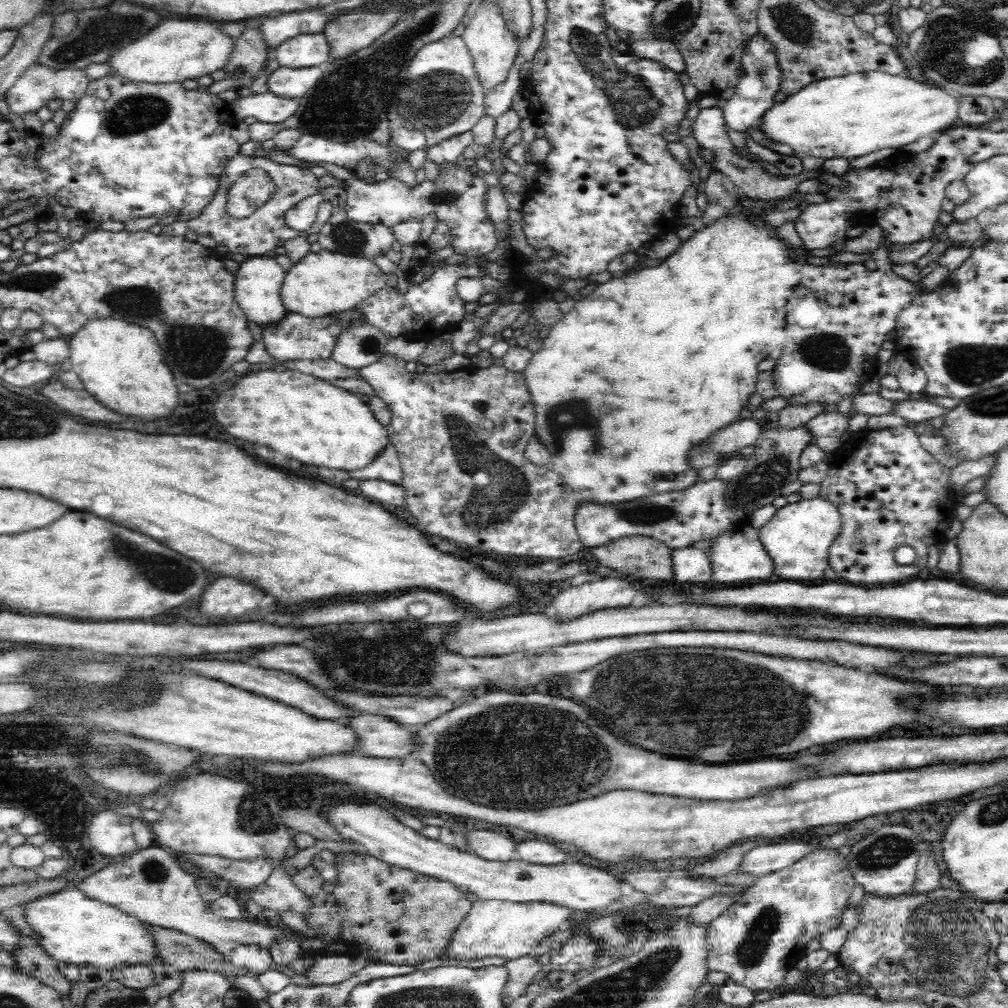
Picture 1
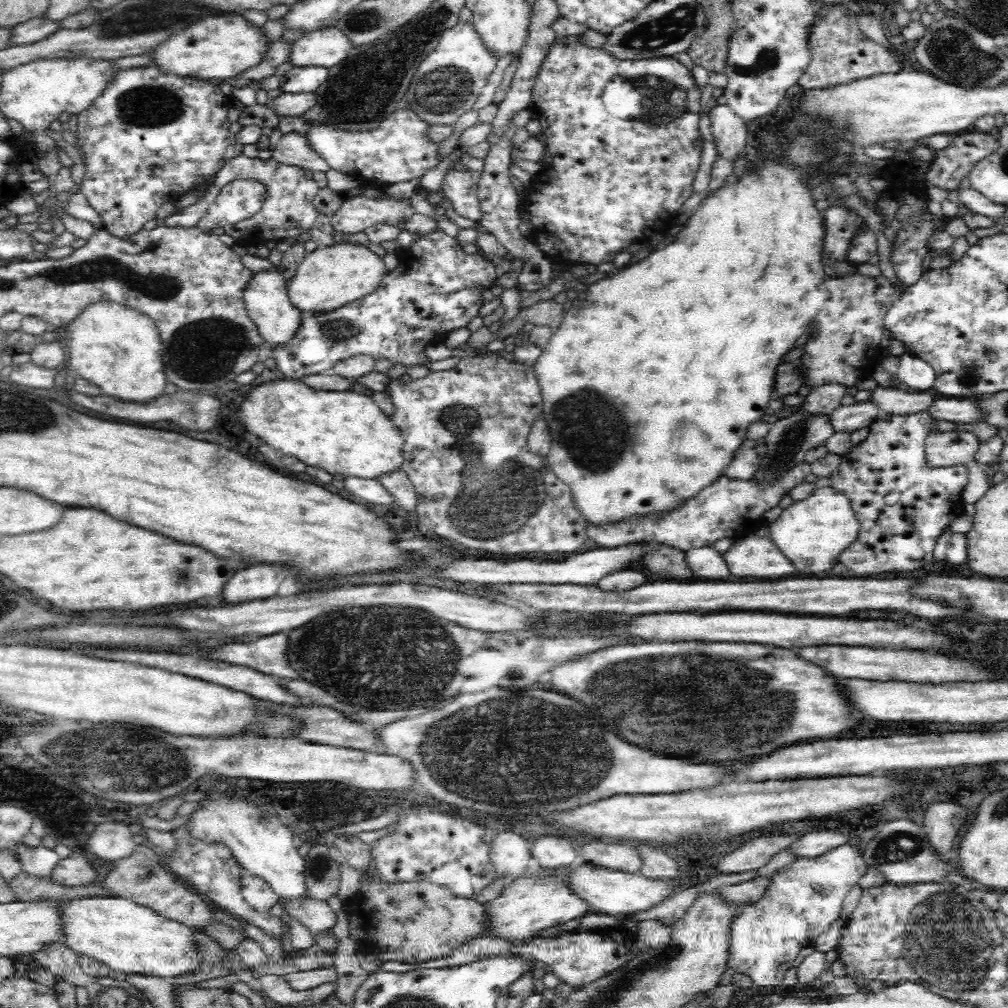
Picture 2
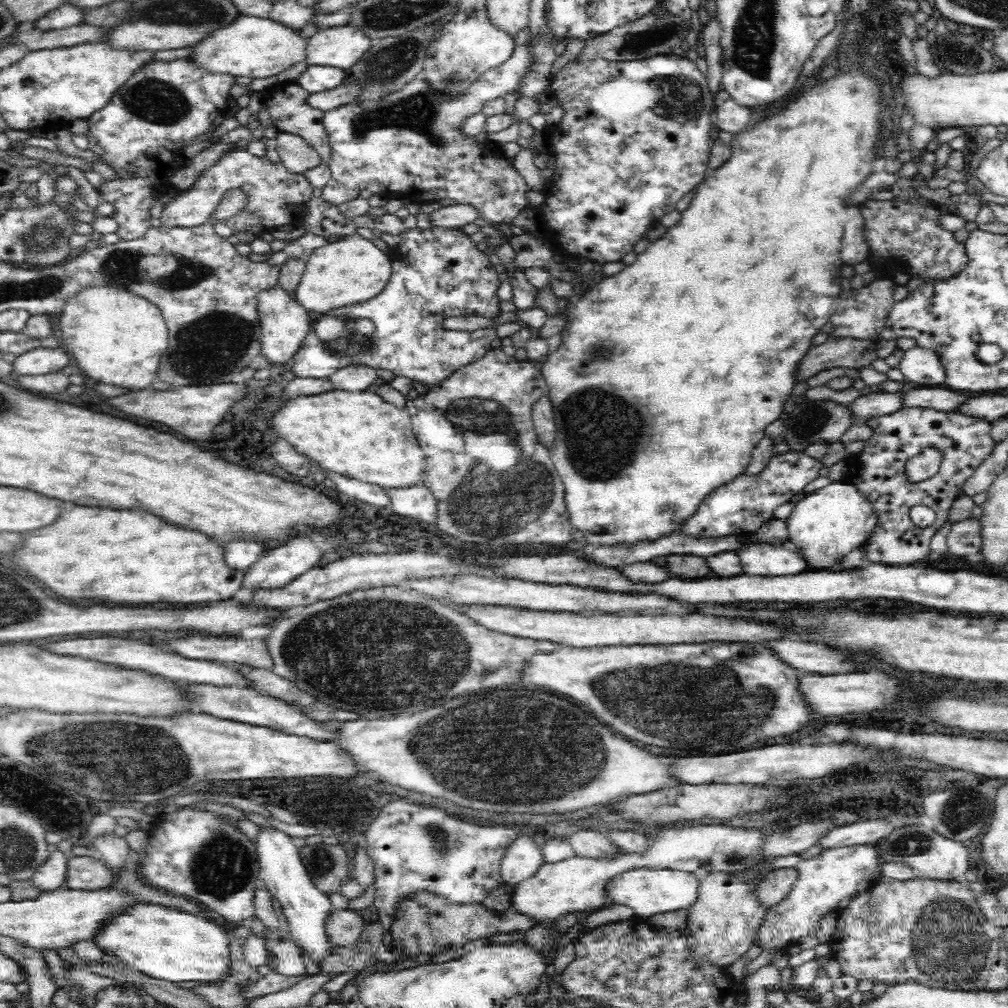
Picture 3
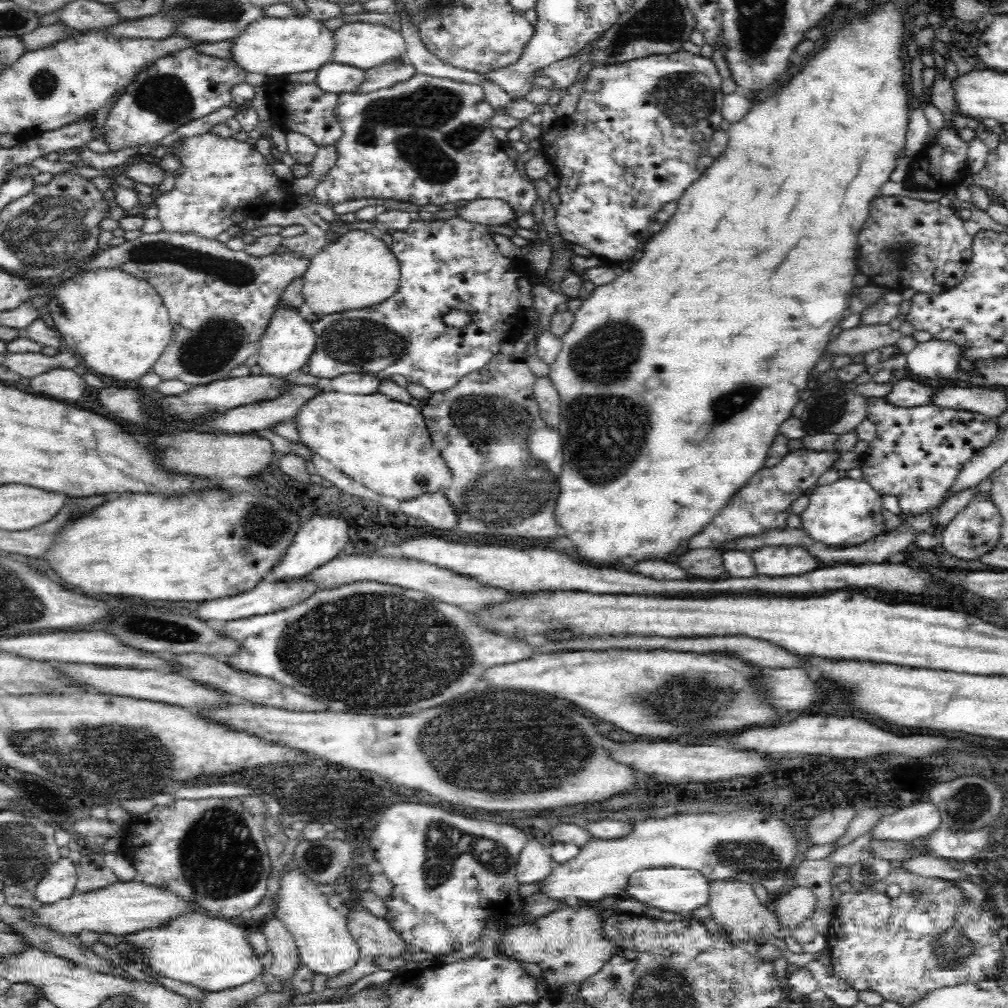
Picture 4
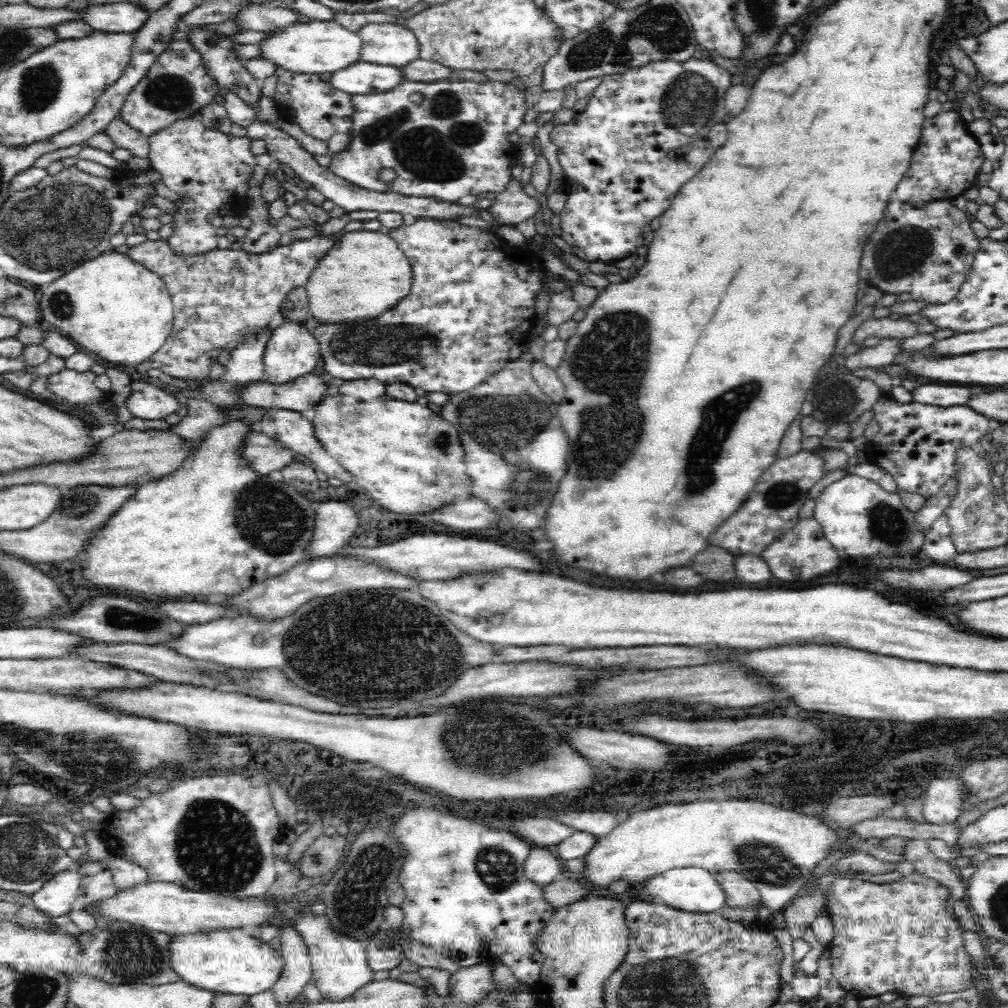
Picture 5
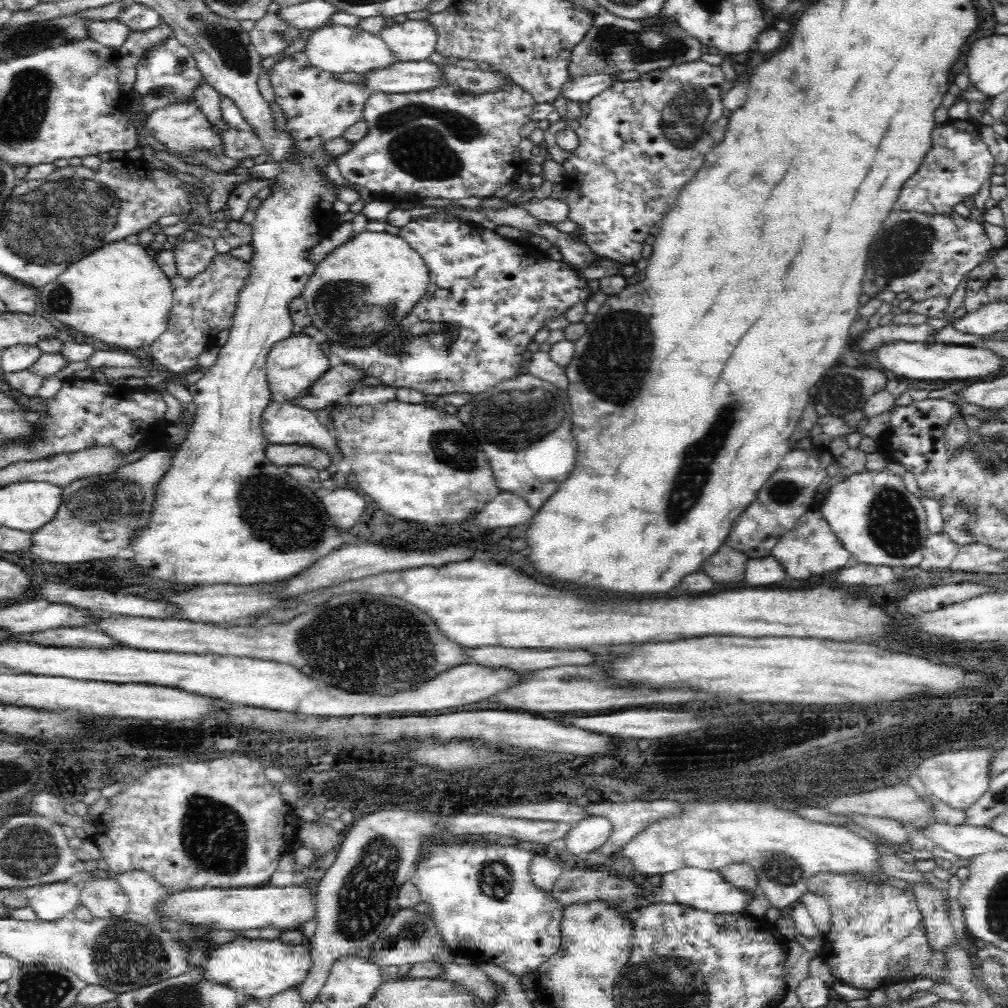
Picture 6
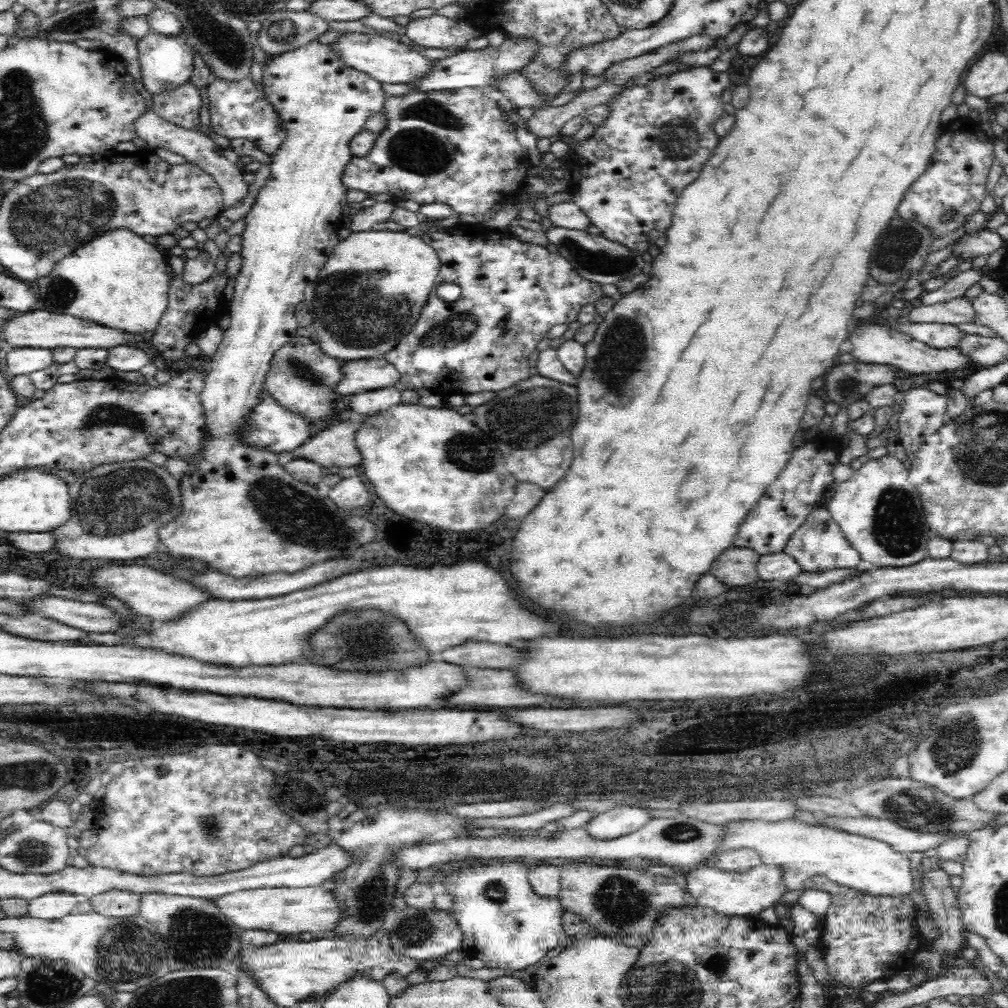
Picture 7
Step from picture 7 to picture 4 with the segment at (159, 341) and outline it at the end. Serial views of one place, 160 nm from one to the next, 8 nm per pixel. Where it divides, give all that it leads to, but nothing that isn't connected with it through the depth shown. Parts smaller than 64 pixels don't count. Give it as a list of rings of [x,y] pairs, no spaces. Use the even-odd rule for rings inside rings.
[[[162,230],[144,233],[133,240],[110,246],[84,264],[84,268],[124,269],[132,275],[144,277],[154,285],[171,317],[172,336],[168,346],[153,364],[152,371],[162,380],[178,379],[196,386],[230,377],[234,368],[259,352],[262,335],[272,320],[272,314],[281,304],[284,290],[292,280],[303,278],[308,264],[310,259],[306,260],[298,252],[288,249],[284,254],[255,257],[246,252],[231,251],[217,239],[206,240],[192,234],[174,234]]]

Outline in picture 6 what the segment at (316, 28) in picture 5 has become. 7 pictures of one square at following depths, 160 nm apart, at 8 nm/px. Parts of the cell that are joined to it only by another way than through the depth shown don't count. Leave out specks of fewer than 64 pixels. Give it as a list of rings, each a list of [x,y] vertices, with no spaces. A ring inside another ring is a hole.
[[[329,24],[307,33],[305,38],[307,44],[304,52],[308,54],[312,64],[334,74],[342,74],[342,72],[368,74],[368,72],[390,68],[400,62],[399,56],[387,46],[380,36],[372,35],[362,28]]]

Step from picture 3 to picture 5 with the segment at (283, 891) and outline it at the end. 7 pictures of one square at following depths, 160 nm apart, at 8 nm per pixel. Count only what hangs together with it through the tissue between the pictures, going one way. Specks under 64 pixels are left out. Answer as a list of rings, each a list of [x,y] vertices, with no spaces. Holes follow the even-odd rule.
[[[305,907],[289,924],[302,934],[304,943],[308,945],[313,980],[318,991],[324,997],[323,1001],[345,1002],[374,981],[375,972],[369,967],[370,963],[368,963],[365,949],[366,943],[332,932],[332,929],[327,925],[325,915],[314,915]]]

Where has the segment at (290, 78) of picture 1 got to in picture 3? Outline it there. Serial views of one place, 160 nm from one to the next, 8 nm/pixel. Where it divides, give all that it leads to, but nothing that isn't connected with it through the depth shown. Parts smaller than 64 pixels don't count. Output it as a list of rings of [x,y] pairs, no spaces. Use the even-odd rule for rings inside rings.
[[[308,65],[295,83],[312,94],[333,90],[341,86],[346,78],[347,74],[344,73],[344,69],[333,66]]]

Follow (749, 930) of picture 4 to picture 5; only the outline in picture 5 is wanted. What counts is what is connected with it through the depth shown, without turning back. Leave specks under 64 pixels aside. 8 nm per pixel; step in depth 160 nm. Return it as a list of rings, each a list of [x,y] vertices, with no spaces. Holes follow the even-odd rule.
[[[722,871],[715,875],[720,886],[726,891],[726,906],[752,908],[760,901],[759,888],[742,873]]]

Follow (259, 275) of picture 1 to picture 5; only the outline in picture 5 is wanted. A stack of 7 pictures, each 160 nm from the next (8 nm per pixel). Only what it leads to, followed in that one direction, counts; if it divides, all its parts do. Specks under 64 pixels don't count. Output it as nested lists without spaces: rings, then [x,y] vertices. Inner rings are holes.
[[[281,319],[272,338],[268,340],[264,352],[264,381],[270,384],[288,384],[298,380],[301,376],[314,373],[320,369],[321,354],[316,337],[305,324],[298,324],[291,320]]]

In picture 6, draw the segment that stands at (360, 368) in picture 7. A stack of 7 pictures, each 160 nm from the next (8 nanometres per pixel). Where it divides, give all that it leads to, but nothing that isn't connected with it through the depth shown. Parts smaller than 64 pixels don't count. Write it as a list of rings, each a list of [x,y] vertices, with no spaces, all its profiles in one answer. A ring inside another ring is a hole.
[[[341,363],[330,367],[322,378],[316,380],[308,396],[300,396],[291,402],[312,411],[324,409],[331,406],[332,402],[338,402],[342,396],[348,396],[350,392],[358,390],[362,386],[364,376],[366,376],[364,370],[350,363]]]

